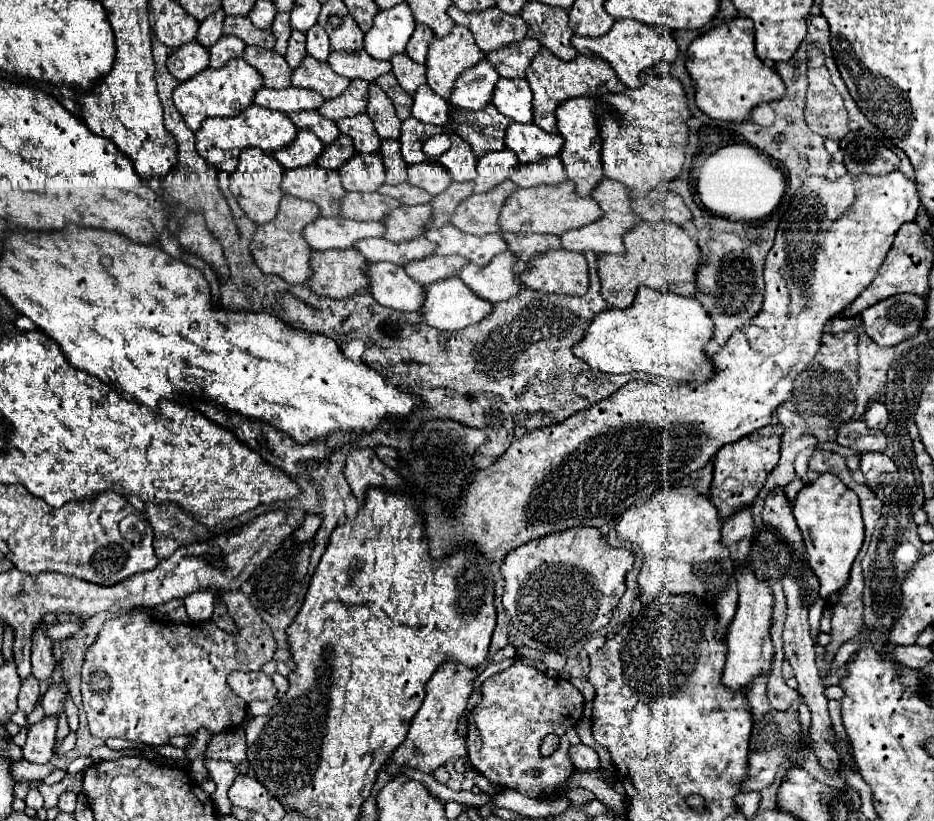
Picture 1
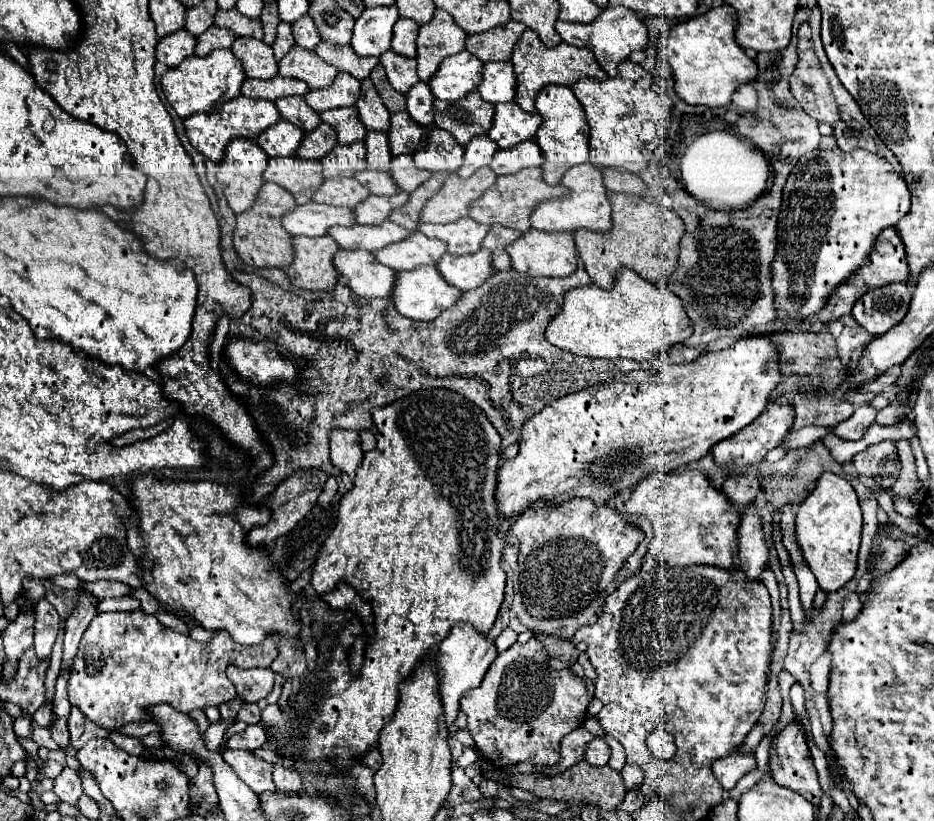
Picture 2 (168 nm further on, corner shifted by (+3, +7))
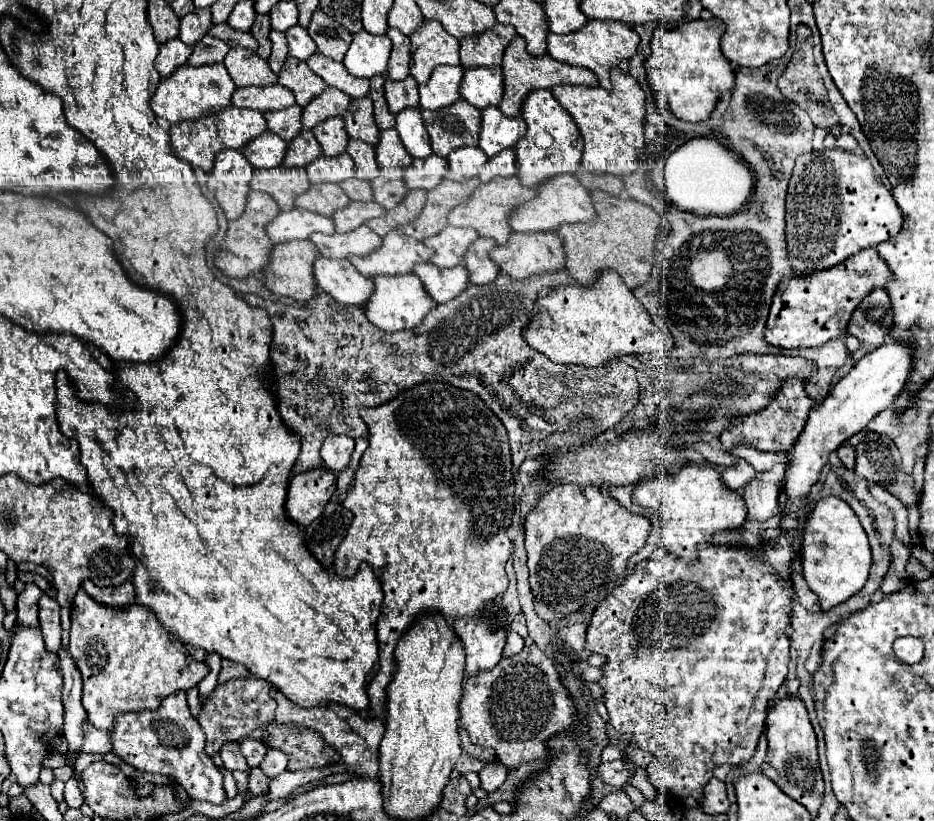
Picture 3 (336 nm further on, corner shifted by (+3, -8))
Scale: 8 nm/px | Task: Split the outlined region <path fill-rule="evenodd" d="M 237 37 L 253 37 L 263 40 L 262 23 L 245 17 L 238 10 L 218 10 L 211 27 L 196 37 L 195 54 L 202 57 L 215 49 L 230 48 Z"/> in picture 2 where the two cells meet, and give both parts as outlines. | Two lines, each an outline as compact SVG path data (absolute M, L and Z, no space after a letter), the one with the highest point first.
M218 10L215 13L213 24L233 31L237 37L253 37L253 39L263 40L264 33L262 23L257 19L245 17L238 10Z
M212 24L204 33L196 37L195 54L202 57L208 55L211 51L215 51L215 49L230 48L236 39L237 36L233 31Z

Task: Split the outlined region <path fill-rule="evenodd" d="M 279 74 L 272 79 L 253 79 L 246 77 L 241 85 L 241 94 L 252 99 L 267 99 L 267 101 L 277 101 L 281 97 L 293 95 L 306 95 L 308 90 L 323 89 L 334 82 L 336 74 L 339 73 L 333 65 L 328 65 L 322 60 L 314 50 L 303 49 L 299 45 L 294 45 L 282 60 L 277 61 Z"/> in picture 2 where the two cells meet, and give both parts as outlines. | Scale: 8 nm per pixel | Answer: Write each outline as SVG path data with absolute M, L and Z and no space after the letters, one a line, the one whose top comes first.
M294 45L282 60L277 61L279 74L304 81L309 90L323 89L334 82L339 73L333 65L328 65L314 50Z
M276 74L272 79L253 79L246 77L241 85L241 94L252 99L267 99L277 101L281 97L306 95L308 86L300 79L282 77Z

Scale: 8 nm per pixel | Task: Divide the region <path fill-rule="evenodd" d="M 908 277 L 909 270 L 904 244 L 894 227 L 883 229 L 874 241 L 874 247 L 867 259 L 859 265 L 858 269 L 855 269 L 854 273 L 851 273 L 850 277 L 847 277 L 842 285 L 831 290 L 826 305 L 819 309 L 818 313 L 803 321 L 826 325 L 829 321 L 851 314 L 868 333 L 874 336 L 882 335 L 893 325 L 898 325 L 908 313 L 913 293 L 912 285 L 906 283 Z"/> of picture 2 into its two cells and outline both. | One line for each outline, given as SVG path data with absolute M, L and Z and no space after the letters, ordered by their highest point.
M894 227L886 228L881 231L874 241L874 247L871 250L867 259L859 265L858 269L855 269L854 273L851 273L850 277L847 277L846 281L837 289L831 290L830 296L827 298L826 305L822 309L819 309L818 313L813 317L804 319L806 323L813 324L814 322L828 324L829 321L840 319L844 315L850 315L852 307L864 293L871 291L872 289L878 289L893 281L903 281L909 277L908 264L906 259L906 250L904 244L898 237L896 229Z
M893 281L864 293L852 307L851 315L871 335L882 335L906 316L912 293L912 285Z

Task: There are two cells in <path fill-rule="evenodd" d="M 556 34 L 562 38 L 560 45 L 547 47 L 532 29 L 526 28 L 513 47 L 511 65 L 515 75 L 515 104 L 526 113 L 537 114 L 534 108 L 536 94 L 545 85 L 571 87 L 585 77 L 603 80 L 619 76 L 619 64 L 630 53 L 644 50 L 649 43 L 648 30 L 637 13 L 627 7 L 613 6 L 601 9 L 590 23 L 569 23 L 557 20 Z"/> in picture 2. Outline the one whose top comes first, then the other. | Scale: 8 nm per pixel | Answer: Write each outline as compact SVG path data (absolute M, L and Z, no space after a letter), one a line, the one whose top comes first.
M623 6L601 9L598 17L590 23L569 23L557 20L555 31L562 38L562 42L590 49L607 78L619 76L619 64L627 60L630 53L644 50L649 43L648 30L644 22L638 19L635 11Z
M526 28L522 36L513 47L510 59L515 75L515 104L522 108L526 113L537 114L534 108L536 94L539 93L545 85L567 85L571 87L585 77L603 80L607 78L600 64L596 62L594 53L591 53L587 47L568 45L561 42L560 45L547 47L540 41L538 35L532 29Z

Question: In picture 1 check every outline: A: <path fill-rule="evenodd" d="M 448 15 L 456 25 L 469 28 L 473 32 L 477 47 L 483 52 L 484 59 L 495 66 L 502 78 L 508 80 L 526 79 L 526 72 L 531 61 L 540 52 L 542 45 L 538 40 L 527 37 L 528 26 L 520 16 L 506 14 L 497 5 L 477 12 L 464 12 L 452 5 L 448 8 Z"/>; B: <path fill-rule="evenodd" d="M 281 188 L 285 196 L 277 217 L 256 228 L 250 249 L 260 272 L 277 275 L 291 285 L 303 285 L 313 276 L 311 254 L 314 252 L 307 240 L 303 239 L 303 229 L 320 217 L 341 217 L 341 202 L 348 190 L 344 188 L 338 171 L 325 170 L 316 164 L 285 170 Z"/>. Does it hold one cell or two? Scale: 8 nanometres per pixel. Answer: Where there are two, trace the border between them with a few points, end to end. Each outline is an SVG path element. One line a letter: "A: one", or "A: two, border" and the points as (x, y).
A: two, border (526, 38), (505, 47), (484, 55)
B: two, border (285, 195), (289, 193), (312, 201), (318, 207), (320, 216)

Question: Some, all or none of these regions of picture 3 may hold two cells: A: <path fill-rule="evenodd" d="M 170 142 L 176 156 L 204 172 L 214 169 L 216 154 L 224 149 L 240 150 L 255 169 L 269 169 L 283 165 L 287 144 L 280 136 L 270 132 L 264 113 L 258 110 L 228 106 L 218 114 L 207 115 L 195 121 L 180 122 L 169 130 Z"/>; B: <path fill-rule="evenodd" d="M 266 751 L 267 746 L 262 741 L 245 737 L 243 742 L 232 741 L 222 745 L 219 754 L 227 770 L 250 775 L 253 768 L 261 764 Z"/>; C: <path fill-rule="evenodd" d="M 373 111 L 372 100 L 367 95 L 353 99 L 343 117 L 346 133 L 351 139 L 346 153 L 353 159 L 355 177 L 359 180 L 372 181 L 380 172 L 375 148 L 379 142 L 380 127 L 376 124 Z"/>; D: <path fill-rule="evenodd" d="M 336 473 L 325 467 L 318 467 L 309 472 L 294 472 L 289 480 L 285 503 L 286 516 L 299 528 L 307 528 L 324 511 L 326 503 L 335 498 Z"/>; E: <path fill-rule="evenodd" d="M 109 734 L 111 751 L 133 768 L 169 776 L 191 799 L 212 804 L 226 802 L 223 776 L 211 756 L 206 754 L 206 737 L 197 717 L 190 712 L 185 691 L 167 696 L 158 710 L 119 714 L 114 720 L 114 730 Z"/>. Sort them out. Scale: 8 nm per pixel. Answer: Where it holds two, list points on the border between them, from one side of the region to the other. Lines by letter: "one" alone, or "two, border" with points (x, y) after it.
A: two, border (268, 131), (264, 131), (254, 137), (242, 150)
B: two, border (239, 743), (239, 750), (245, 761), (252, 768)
C: two, border (351, 139), (361, 139), (375, 146)
D: one
E: one

